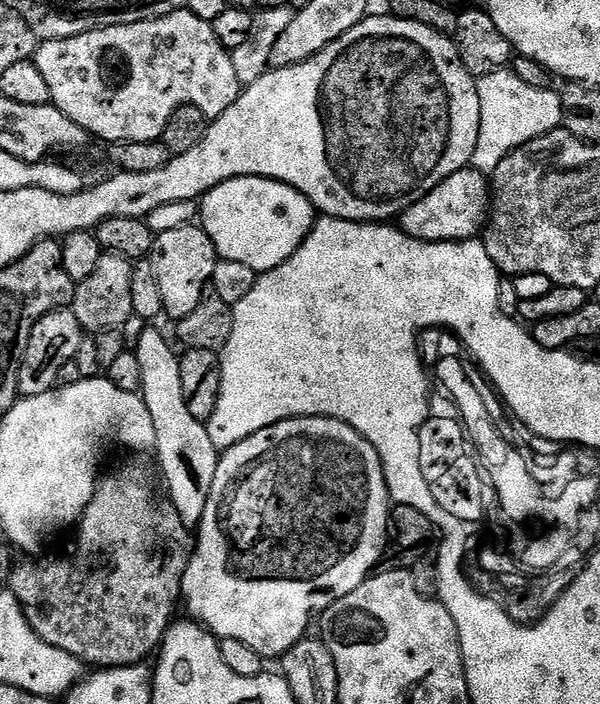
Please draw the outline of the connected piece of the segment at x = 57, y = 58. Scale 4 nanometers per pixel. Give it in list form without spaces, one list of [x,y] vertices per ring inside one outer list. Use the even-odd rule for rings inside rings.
[[[185,7],[178,9],[174,14],[166,14],[166,18],[154,18],[146,22],[130,22],[126,26],[106,26],[98,30],[90,30],[86,34],[78,34],[74,38],[45,40],[37,47],[34,59],[38,70],[42,70],[42,78],[46,78],[46,86],[50,86],[51,104],[58,110],[62,110],[62,114],[66,114],[66,118],[70,118],[70,122],[78,122],[78,126],[82,126],[82,130],[86,130],[89,137],[96,139],[97,136],[98,139],[104,140],[103,142],[160,140],[163,131],[166,130],[166,124],[170,122],[171,115],[184,104],[197,107],[208,118],[215,118],[221,116],[226,110],[230,110],[230,106],[234,106],[234,102],[240,97],[242,91],[242,86],[234,71],[232,53],[225,50],[222,42],[218,42],[212,25],[202,18],[198,18],[198,14],[189,12]]]

